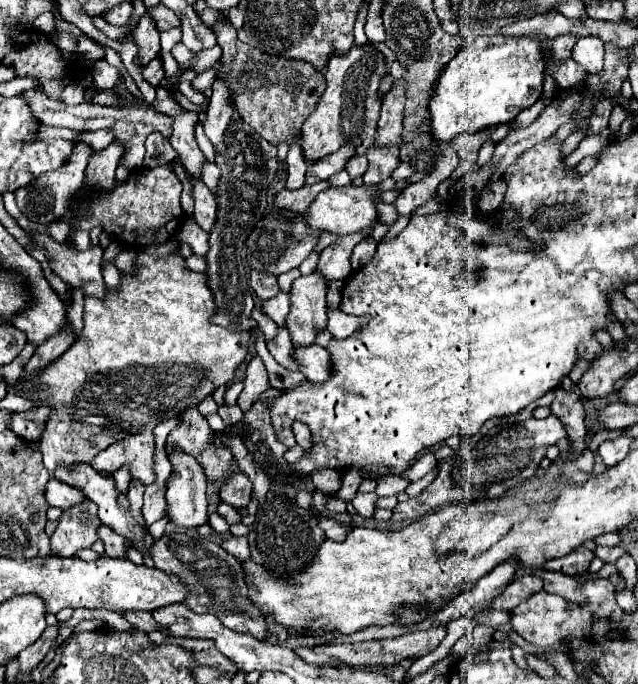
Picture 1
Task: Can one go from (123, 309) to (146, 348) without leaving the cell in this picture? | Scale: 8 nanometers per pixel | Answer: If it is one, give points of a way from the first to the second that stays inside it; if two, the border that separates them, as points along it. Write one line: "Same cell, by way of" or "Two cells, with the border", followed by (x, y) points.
Same cell, by way of (135, 325)

